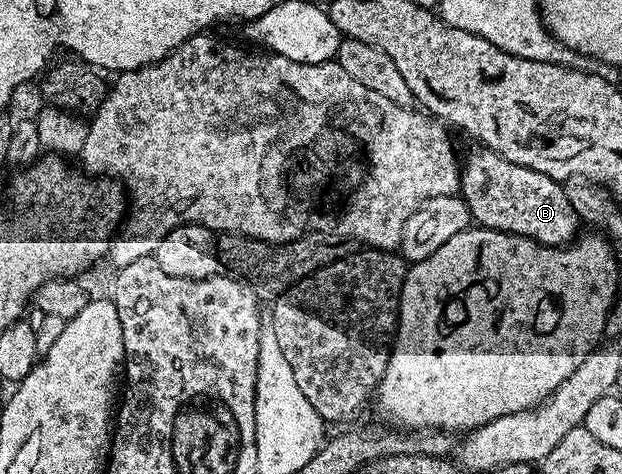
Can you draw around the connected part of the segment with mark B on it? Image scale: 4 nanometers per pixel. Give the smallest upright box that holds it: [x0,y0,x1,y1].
[459,143,583,247]

